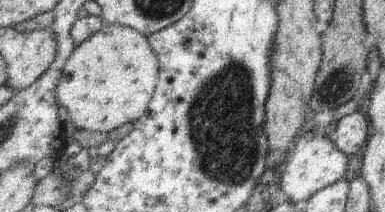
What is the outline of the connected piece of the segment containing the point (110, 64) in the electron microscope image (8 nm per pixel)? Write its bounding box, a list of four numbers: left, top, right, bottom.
[56,23,161,133]

